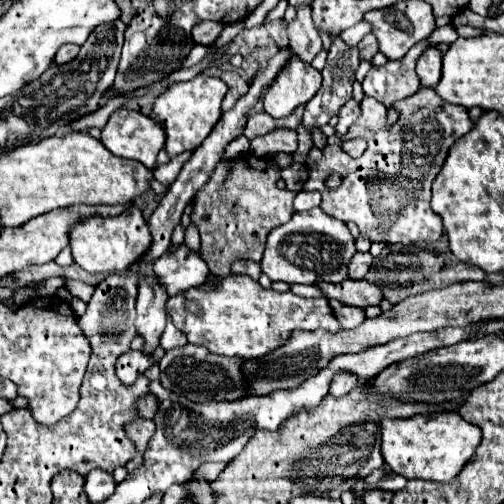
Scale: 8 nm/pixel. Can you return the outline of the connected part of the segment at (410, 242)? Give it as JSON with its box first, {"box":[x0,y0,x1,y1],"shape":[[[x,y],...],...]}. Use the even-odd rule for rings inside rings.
{"box":[303,88,473,246],"shape":[[[421,88],[415,96],[409,96],[405,100],[397,100],[397,104],[391,107],[399,110],[399,120],[393,128],[385,126],[388,108],[385,104],[377,102],[375,98],[365,96],[361,102],[361,116],[357,122],[349,128],[349,132],[343,136],[343,140],[351,138],[365,138],[367,140],[367,150],[361,158],[351,158],[339,144],[335,146],[325,146],[325,150],[313,148],[307,158],[307,168],[309,168],[309,180],[305,182],[303,190],[317,190],[323,196],[321,208],[323,212],[329,212],[329,216],[335,216],[343,222],[355,222],[361,230],[363,236],[367,236],[373,242],[387,242],[387,244],[403,244],[403,246],[427,246],[435,242],[443,234],[443,224],[441,218],[431,210],[429,200],[431,200],[431,184],[437,178],[449,148],[453,146],[455,140],[465,136],[471,128],[473,122],[469,120],[467,108],[461,108],[457,104],[445,104],[437,92],[431,88]],[[331,174],[341,176],[341,184],[337,188],[327,188],[325,180]]]}

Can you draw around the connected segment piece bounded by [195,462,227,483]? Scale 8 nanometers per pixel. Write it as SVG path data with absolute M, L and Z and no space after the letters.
M218 462L218 463L206 463L201 465L197 470L196 474L203 476L206 478L207 482L212 482L219 476L220 472L222 472L227 463Z

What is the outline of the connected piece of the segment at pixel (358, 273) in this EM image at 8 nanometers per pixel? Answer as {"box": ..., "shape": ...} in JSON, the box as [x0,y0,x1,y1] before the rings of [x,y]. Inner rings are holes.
{"box":[349,252,373,280],"shape":[[[357,252],[353,258],[351,258],[351,262],[349,262],[349,276],[353,278],[353,280],[357,280],[357,278],[365,278],[365,274],[369,272],[369,268],[373,266],[373,256],[369,254],[369,252]]]}

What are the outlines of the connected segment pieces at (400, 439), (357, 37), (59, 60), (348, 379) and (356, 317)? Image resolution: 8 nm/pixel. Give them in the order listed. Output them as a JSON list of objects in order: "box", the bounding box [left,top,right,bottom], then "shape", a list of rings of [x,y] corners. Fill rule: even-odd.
[{"box":[381,412,481,484],"shape":[[[427,412],[411,418],[385,418],[381,420],[383,444],[381,454],[385,464],[407,480],[431,480],[449,484],[457,478],[461,468],[471,460],[481,440],[481,430],[467,424],[457,412]]]},{"box":[341,20,371,46],"shape":[[[361,20],[361,22],[355,24],[353,28],[347,28],[345,32],[341,32],[341,40],[343,40],[345,44],[349,44],[349,46],[357,46],[357,44],[361,42],[361,38],[363,38],[365,34],[369,34],[369,32],[371,32],[371,24],[365,22],[365,20]]]},{"box":[55,44,79,64],"shape":[[[65,44],[59,48],[59,52],[55,54],[55,64],[65,64],[69,60],[73,60],[79,52],[79,46],[77,44]]]},{"box":[329,372,359,396],"shape":[[[337,372],[337,376],[333,376],[329,394],[333,394],[333,396],[343,396],[343,394],[351,392],[357,384],[359,384],[359,378],[353,376],[351,372]]]},{"box":[335,300,365,328],"shape":[[[335,300],[335,316],[337,320],[343,324],[343,328],[357,328],[363,320],[365,320],[365,310],[361,308],[355,308],[355,306],[347,306],[347,304],[341,304]]]}]

